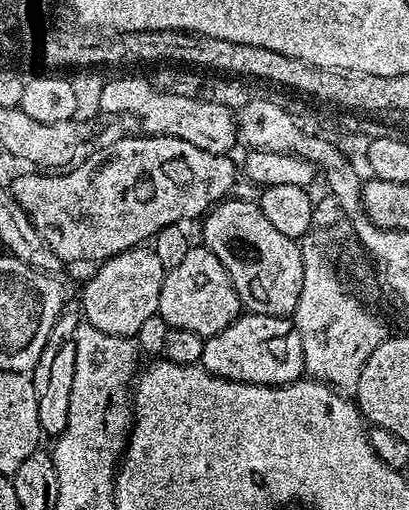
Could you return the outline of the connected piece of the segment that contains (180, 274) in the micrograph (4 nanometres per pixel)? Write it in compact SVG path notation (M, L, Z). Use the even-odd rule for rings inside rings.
M193 245L186 252L182 264L165 273L162 296L158 300L158 318L166 325L198 332L205 339L222 332L222 328L229 326L241 313L240 297L227 268L207 246Z

